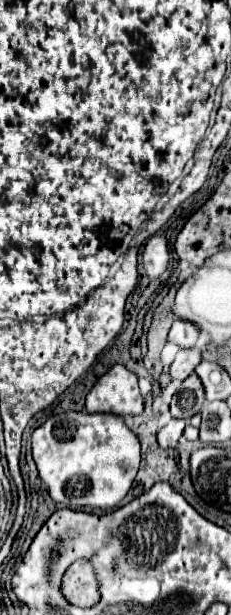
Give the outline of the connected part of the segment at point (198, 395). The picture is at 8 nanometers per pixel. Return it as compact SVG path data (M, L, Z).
M193 372L181 383L177 395L173 397L170 404L171 416L183 417L183 419L189 420L191 415L199 413L203 401L205 401L203 383L197 377L197 374Z

